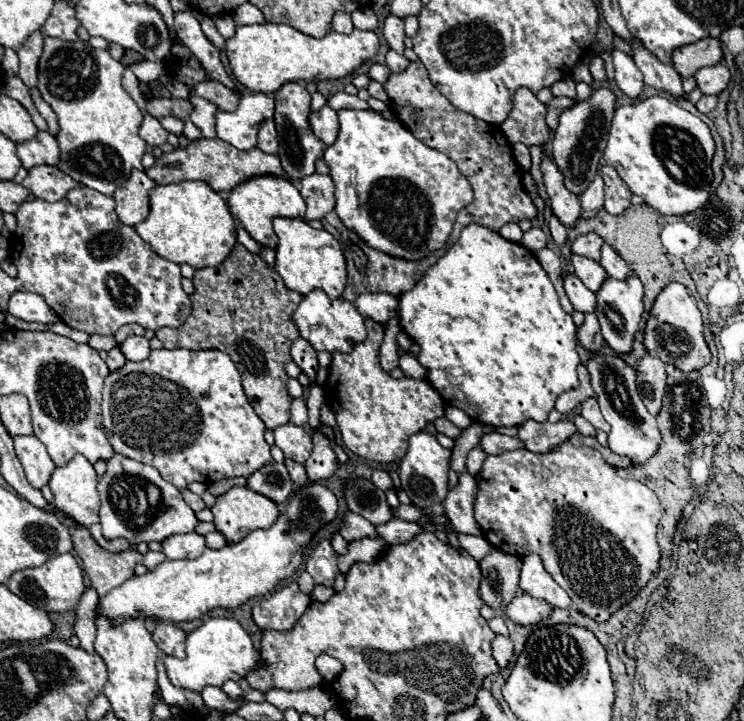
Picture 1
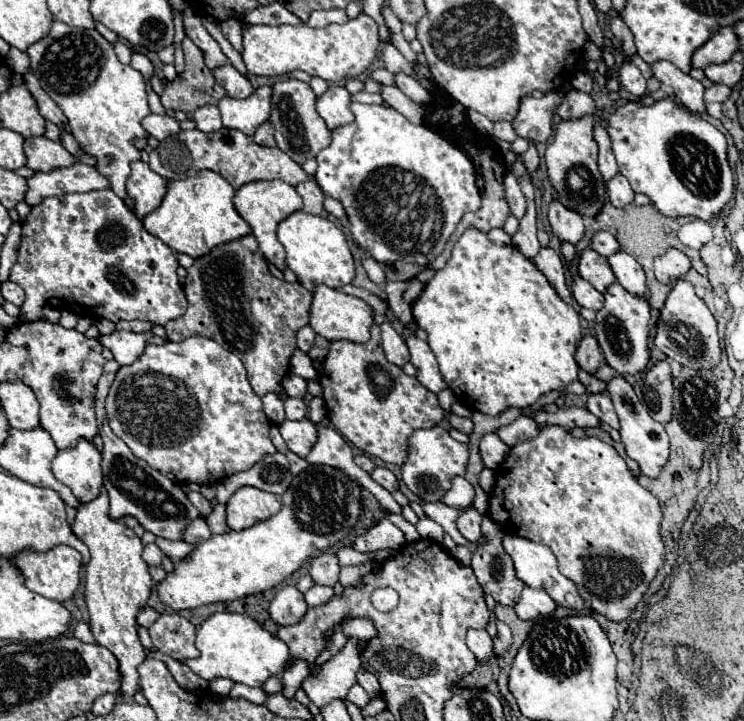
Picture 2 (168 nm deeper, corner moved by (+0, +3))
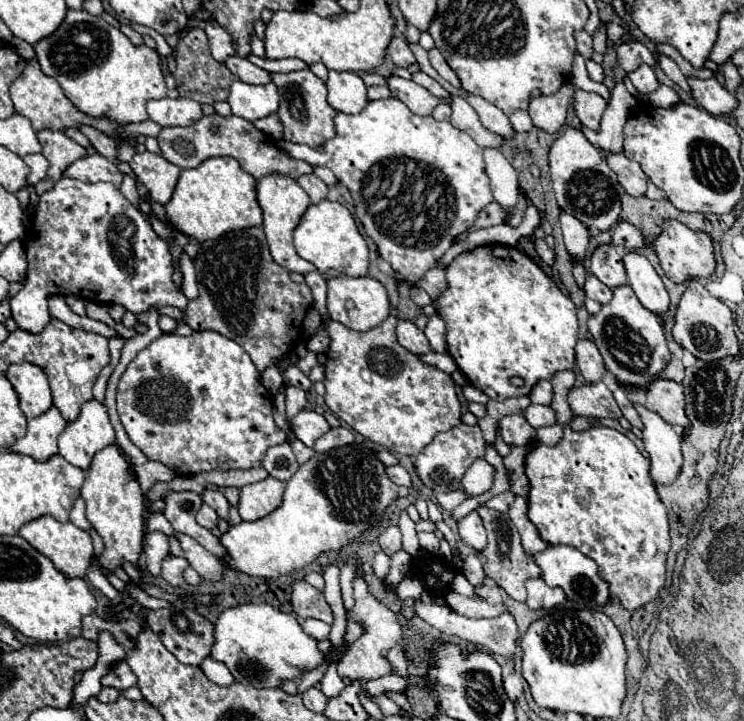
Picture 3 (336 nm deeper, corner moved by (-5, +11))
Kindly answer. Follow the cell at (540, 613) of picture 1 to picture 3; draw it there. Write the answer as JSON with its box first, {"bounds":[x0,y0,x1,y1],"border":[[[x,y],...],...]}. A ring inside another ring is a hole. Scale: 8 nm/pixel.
{"bounds":[527,579,565,609],"border":[[[543,579],[527,581],[527,605],[529,609],[553,609],[565,601],[565,593],[559,587],[547,587]]]}

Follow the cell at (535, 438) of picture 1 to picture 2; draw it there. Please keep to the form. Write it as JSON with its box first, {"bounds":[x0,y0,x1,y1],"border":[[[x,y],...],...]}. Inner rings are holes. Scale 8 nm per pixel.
{"bounds":[534,407,600,429],"border":[[[562,407],[558,409],[556,413],[536,413],[534,415],[538,425],[562,425],[562,427],[568,427],[568,429],[574,429],[574,427],[598,427],[600,425],[600,419],[596,415],[592,415],[588,409],[584,407]]]}

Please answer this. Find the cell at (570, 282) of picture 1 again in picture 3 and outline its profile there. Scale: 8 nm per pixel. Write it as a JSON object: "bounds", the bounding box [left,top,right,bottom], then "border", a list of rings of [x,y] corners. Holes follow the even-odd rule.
{"bounds":[583,273,613,303],"border":[[[587,273],[587,279],[585,279],[585,287],[583,287],[583,291],[585,291],[585,295],[587,295],[589,299],[599,301],[599,303],[609,303],[611,297],[613,297],[611,289],[609,289],[607,285],[603,285],[603,283],[601,283],[595,275],[591,275],[591,273]]]}

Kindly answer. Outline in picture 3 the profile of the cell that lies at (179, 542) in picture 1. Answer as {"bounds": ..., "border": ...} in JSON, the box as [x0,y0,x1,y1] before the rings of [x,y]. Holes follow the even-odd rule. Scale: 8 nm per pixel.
{"bounds":[197,505,217,529],"border":[[[203,505],[201,509],[199,509],[199,513],[197,513],[197,523],[201,525],[201,527],[205,527],[205,529],[213,529],[215,525],[217,525],[217,515],[215,515],[215,511],[209,507],[209,505]]]}

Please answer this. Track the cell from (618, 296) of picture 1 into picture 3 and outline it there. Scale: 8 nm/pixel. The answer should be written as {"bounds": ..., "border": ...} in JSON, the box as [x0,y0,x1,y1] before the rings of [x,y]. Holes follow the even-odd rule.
{"bounds":[587,285,671,385],"border":[[[629,285],[615,287],[613,299],[601,305],[601,311],[591,315],[587,325],[593,335],[593,343],[605,359],[607,371],[611,371],[617,381],[625,385],[647,385],[655,375],[663,371],[671,357],[663,337],[661,319],[653,311],[645,309],[641,301],[637,301],[637,295]]]}

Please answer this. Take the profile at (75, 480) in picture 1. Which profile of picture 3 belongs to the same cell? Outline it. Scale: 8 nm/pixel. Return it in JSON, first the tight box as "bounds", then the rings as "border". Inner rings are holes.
{"bounds":[59,399,115,471],"border":[[[95,399],[81,407],[79,417],[65,427],[59,437],[59,455],[71,465],[87,471],[97,449],[115,443],[107,407]]]}

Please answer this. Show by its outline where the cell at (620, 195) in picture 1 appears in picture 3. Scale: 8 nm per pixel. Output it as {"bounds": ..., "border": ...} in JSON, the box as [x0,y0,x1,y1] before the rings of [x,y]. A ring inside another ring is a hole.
{"bounds":[607,153,647,197],"border":[[[623,153],[621,155],[609,155],[607,157],[607,163],[609,167],[617,173],[619,177],[619,185],[633,197],[639,197],[645,193],[647,189],[647,177],[645,173],[641,171],[639,163],[635,161],[629,161]]]}

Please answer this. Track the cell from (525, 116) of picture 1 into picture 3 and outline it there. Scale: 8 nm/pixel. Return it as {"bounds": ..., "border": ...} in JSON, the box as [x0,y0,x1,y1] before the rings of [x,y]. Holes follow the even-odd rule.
{"bounds":[529,83,575,133],"border":[[[565,83],[553,95],[533,97],[529,101],[529,115],[531,115],[533,125],[547,133],[557,133],[561,125],[565,123],[567,107],[569,107],[569,101],[573,99],[573,91],[575,91],[575,85]]]}

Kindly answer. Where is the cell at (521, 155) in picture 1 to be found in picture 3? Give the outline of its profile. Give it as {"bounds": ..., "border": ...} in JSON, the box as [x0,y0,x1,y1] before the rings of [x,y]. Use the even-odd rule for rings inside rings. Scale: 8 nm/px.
{"bounds":[449,95,503,149],"border":[[[449,95],[451,99],[451,119],[449,123],[465,133],[469,133],[473,137],[473,141],[477,141],[477,145],[481,145],[483,149],[487,147],[501,147],[503,145],[503,137],[493,133],[493,131],[487,131],[483,127],[483,123],[479,121],[475,109],[459,95]]]}

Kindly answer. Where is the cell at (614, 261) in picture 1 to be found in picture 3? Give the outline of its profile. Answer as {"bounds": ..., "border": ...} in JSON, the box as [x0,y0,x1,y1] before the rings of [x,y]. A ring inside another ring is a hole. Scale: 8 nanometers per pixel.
{"bounds":[623,251,669,315],"border":[[[629,251],[623,255],[623,263],[629,279],[627,283],[633,287],[643,307],[651,309],[657,315],[665,313],[669,307],[669,295],[649,259],[637,251]]]}

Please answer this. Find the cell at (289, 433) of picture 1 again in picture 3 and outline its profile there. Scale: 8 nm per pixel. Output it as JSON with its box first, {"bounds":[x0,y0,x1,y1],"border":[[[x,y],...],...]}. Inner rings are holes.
{"bounds":[291,409,329,447],"border":[[[303,409],[291,419],[291,429],[299,441],[303,441],[307,447],[311,447],[315,443],[315,439],[319,439],[321,435],[325,435],[329,431],[329,423],[325,421],[323,415]]]}

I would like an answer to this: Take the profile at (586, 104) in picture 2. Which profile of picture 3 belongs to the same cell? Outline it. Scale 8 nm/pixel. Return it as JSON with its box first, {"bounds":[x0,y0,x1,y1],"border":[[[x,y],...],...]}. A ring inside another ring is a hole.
{"bounds":[573,89,607,129],"border":[[[575,89],[575,97],[573,97],[573,109],[579,117],[579,121],[589,127],[589,129],[597,129],[599,127],[599,119],[605,111],[607,101],[597,95],[597,93],[589,93],[583,89]]]}

